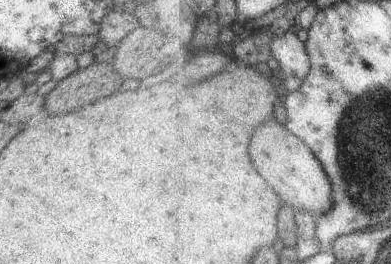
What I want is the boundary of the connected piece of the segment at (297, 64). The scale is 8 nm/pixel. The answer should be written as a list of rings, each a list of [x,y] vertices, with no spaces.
[[[297,31],[286,33],[272,42],[272,53],[280,63],[280,72],[302,77],[311,72],[313,63],[307,42],[298,37]]]

